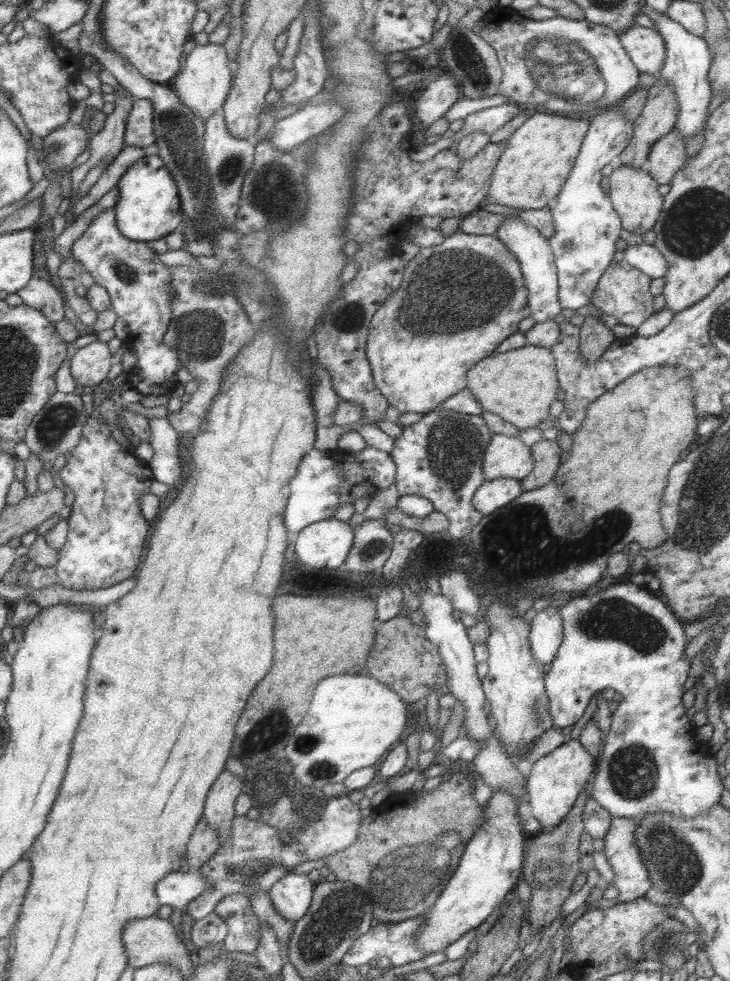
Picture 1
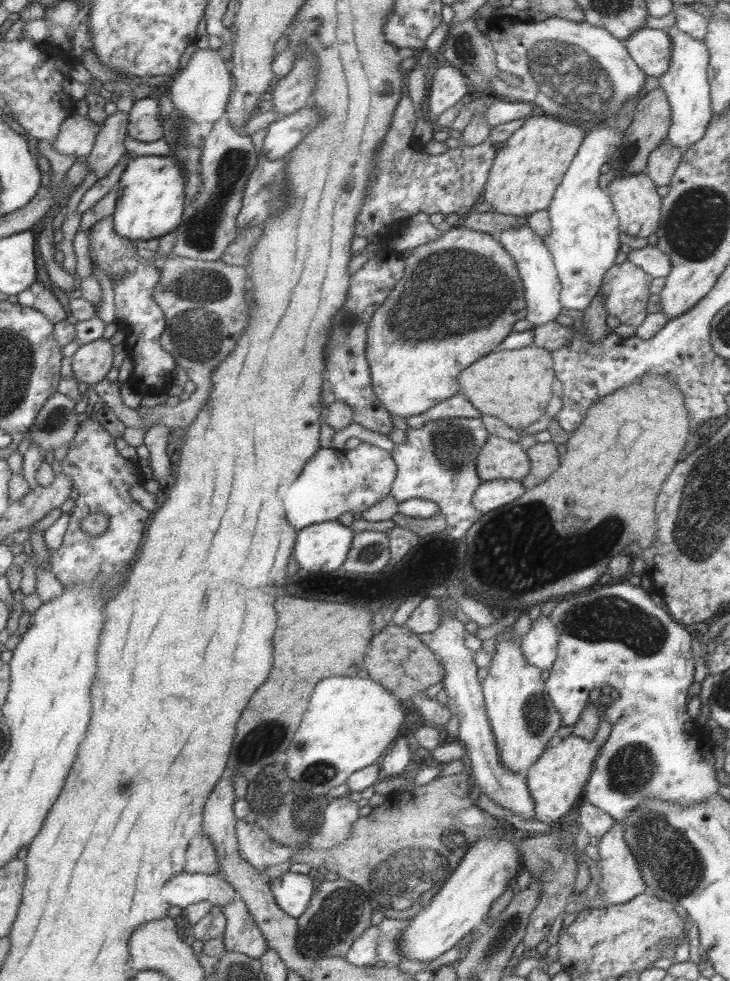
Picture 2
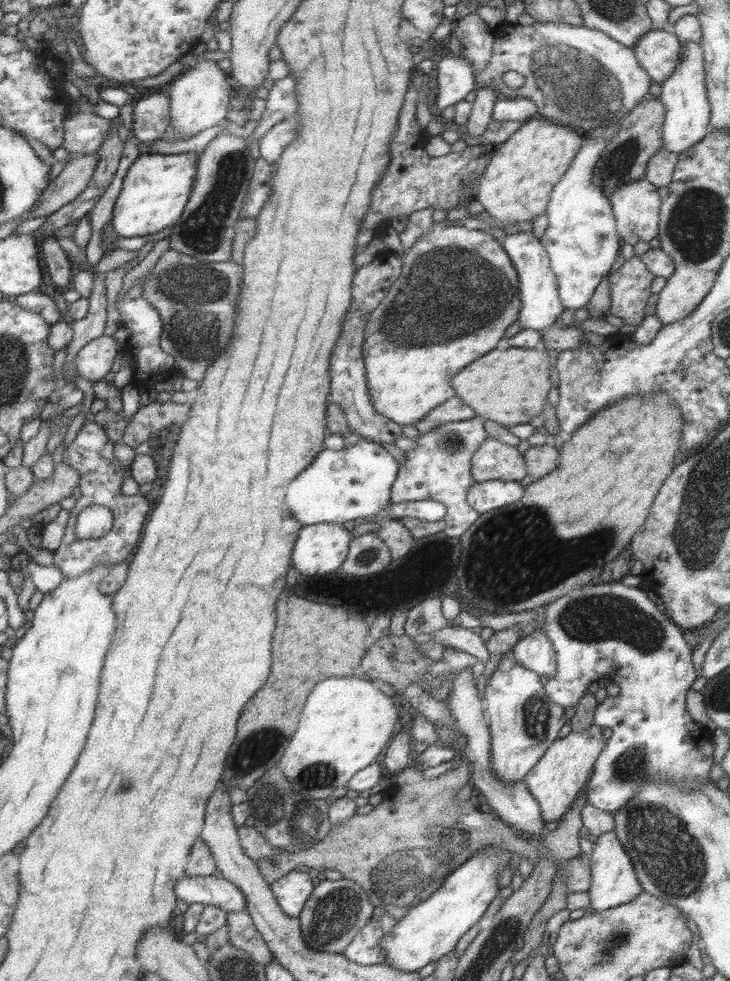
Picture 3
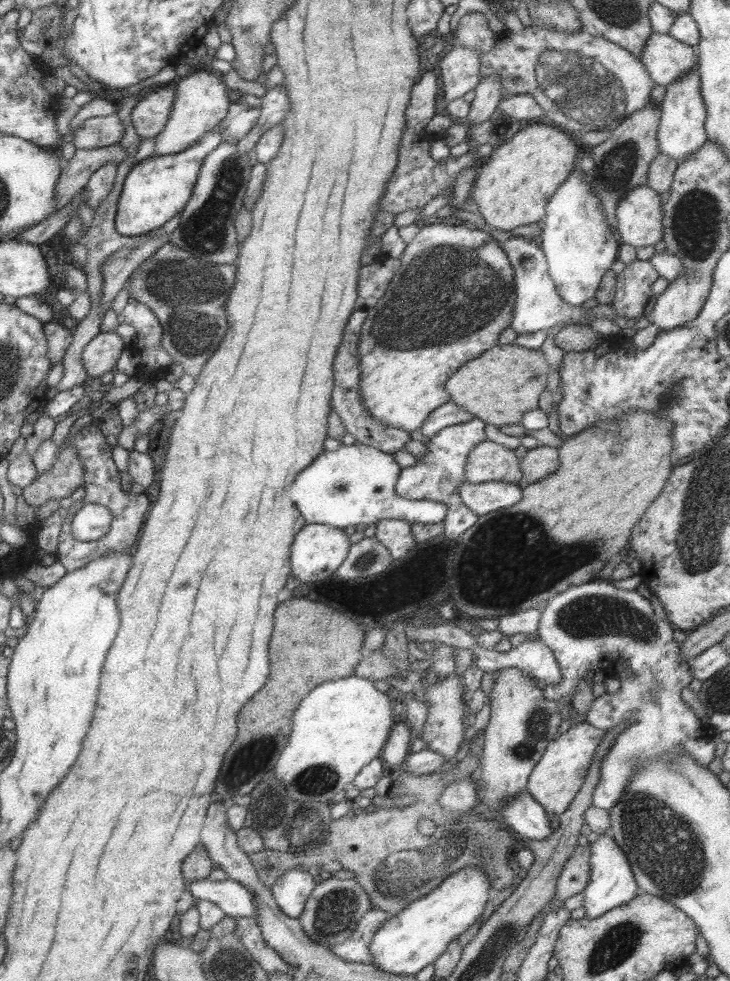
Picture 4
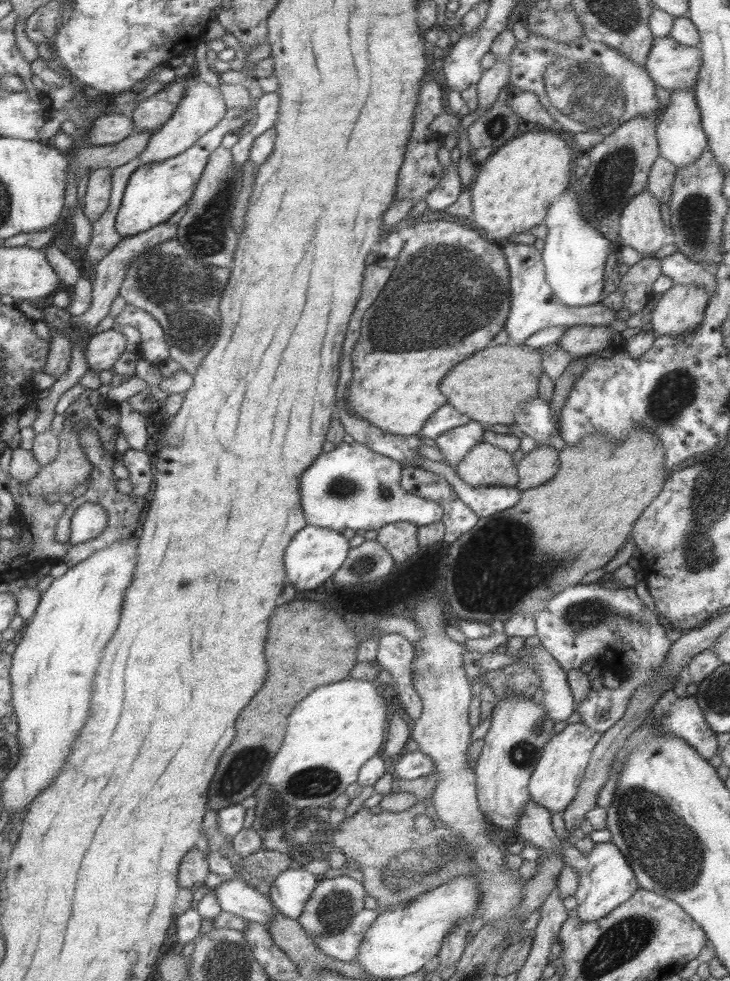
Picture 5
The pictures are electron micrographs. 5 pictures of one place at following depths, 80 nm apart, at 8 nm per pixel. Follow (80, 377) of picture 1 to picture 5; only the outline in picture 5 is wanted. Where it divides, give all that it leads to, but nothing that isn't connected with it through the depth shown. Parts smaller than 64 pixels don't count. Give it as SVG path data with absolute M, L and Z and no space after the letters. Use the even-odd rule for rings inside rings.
M112 328L98 333L94 332L85 343L87 344L84 352L86 365L97 373L111 369L113 363L125 351L125 337Z

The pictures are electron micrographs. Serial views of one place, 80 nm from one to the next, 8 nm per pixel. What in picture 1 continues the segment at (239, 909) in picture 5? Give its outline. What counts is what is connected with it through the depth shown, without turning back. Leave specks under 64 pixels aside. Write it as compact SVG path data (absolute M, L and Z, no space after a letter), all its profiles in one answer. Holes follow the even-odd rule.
M194 870L173 871L160 879L155 886L155 897L161 905L185 909L187 904L207 892L211 885Z

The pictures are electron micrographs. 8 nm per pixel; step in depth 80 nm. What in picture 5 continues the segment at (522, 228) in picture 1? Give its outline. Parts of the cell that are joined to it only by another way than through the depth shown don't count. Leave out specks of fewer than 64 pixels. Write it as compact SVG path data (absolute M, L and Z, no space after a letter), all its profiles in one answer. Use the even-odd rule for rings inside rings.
M506 240L497 242L497 245L503 251L510 274L510 309L503 328L508 334L510 344L521 345L530 334L549 327L606 326L612 320L617 319L616 311L605 307L600 302L587 306L564 305L551 290L545 276L541 251L535 249L533 245Z

